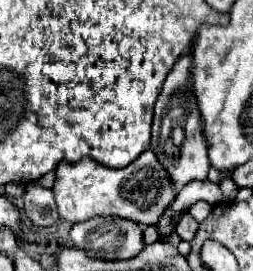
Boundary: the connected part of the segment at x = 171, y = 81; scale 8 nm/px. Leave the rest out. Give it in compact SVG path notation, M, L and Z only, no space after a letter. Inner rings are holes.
M187 54L187 56L179 58L175 62L175 68L169 72L169 76L163 84L163 90L157 98L157 104L155 104L155 118L153 118L153 130L151 130L151 150L155 152L161 166L167 170L175 192L179 192L185 184L189 184L193 180L207 180L207 172L209 172L207 144L199 130L199 108L195 108L195 96L191 96L191 84L187 84L189 66L191 66L191 56Z

